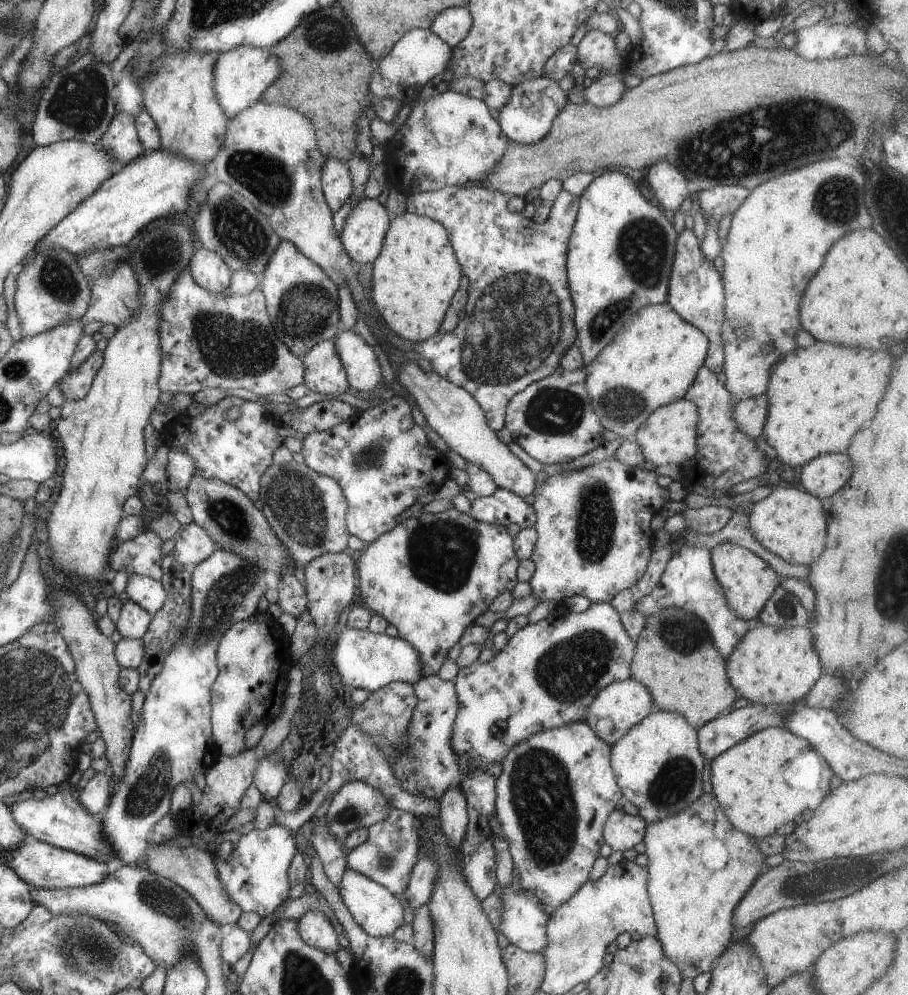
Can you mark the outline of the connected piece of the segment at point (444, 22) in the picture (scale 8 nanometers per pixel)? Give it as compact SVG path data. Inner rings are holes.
M450 7L433 20L431 30L453 49L472 28L473 18L468 7Z

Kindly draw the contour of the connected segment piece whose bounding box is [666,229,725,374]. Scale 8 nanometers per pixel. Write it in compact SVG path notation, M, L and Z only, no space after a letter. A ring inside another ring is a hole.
M693 230L678 232L676 254L669 276L668 303L686 322L700 329L709 340L704 366L720 374L724 370L725 352L722 340L722 325L725 319L725 290L723 278L713 260L708 260L701 249L700 240Z

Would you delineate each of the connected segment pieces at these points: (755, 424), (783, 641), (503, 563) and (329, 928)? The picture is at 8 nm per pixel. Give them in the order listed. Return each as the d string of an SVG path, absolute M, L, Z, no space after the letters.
M767 393L736 402L734 420L740 432L756 439L763 433L768 418Z
M757 625L748 630L726 662L727 675L744 703L794 704L804 701L822 674L822 663L814 650L814 634L807 626Z
M453 506L438 514L423 513L410 517L356 555L360 603L373 613L384 616L389 624L396 626L399 637L412 644L420 656L424 677L436 675L448 650L459 642L467 627L488 610L496 596L514 590L519 581L519 560L513 542L514 537L508 534L505 526L484 524Z
M308 910L302 918L298 918L298 930L304 942L322 952L335 954L340 948L338 933L331 920L320 910Z

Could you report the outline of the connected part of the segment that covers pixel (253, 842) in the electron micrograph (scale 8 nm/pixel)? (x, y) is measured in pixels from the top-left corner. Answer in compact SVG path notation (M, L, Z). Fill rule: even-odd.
M274 823L263 830L253 829L240 836L227 859L220 857L217 849L213 856L214 866L224 892L232 902L236 902L243 912L255 912L258 916L267 917L289 899L288 866L298 850L294 832Z

